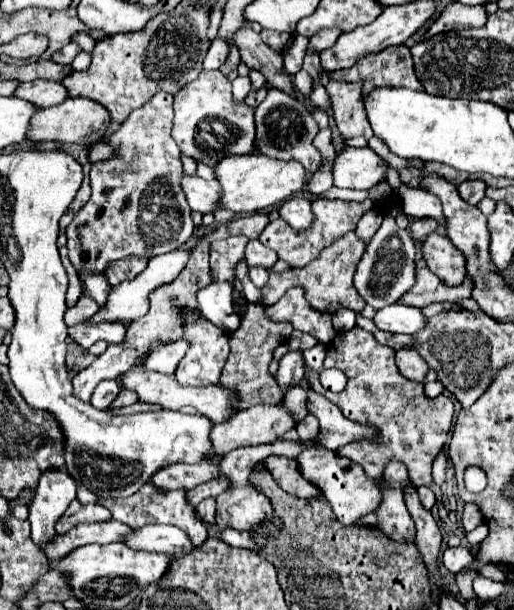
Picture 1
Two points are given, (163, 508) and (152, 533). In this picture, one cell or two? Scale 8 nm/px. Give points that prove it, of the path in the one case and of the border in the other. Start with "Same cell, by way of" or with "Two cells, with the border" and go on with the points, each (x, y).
Two cells, with the border (131, 529), (136, 529), (146, 524), (177, 526), (187, 534), (187, 537), (191, 540), (191, 545), (195, 549)

